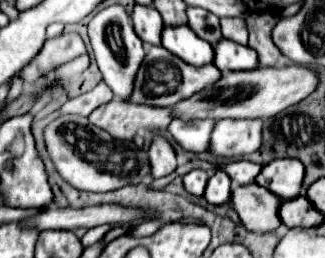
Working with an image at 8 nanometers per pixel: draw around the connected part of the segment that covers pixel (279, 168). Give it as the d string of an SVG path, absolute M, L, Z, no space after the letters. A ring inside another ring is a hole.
M281 158L265 164L259 176L255 178L255 182L267 188L269 192L273 192L275 196L279 196L281 200L291 200L299 196L303 176L305 176L305 168L299 160Z

